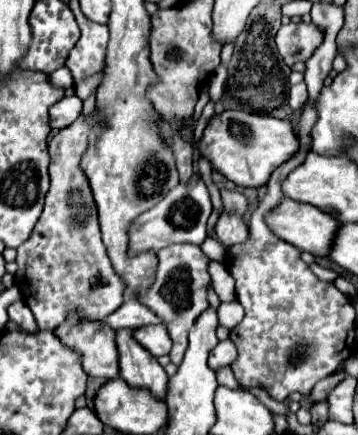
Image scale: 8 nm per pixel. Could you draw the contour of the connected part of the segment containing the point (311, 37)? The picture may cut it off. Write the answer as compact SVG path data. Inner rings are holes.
M290 22L280 26L276 34L276 48L288 66L300 60L306 62L320 42L324 42L324 34L320 34L320 28L314 26L314 22Z

